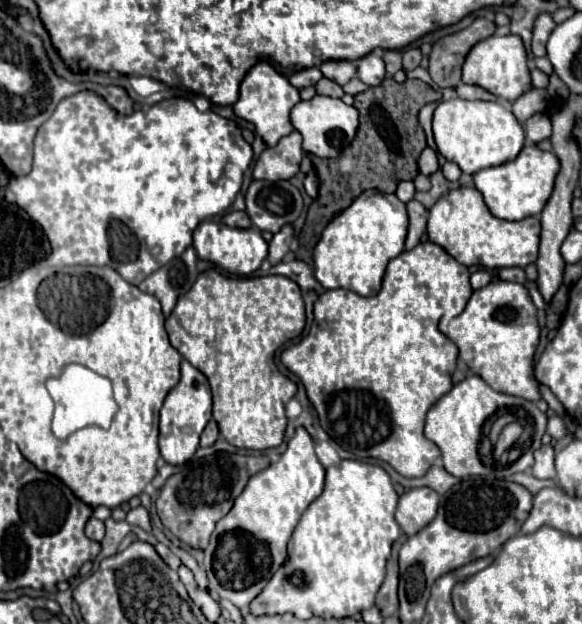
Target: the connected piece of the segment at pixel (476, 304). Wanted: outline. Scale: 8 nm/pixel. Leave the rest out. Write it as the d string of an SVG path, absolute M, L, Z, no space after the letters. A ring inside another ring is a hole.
M492 280L488 286L474 290L472 298L468 300L464 312L452 320L440 322L440 332L448 336L460 350L460 358L468 364L468 368L478 374L490 388L496 388L498 392L520 396L532 402L538 402L542 398L538 386L540 382L534 378L534 354L540 342L540 326L538 326L538 310L532 304L532 298L524 284L518 282L504 282L504 280Z

